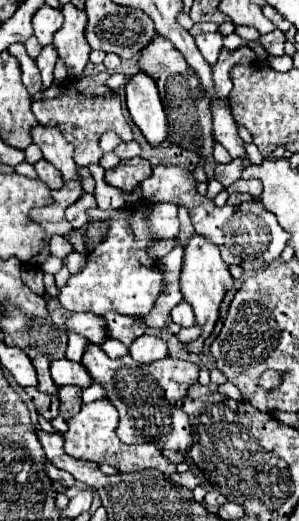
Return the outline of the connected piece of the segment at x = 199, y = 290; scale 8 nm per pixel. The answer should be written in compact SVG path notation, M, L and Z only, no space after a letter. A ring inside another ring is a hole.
M194 235L188 243L188 247L184 249L184 263L182 263L182 275L180 275L180 289L184 299L192 305L194 315L196 315L196 323L202 329L200 339L186 343L186 351L200 355L204 341L208 339L208 335L212 333L216 321L218 321L218 311L220 311L220 303L226 295L226 291L232 287L234 279L226 267L226 263L220 257L220 251L214 243L202 239L200 235Z

